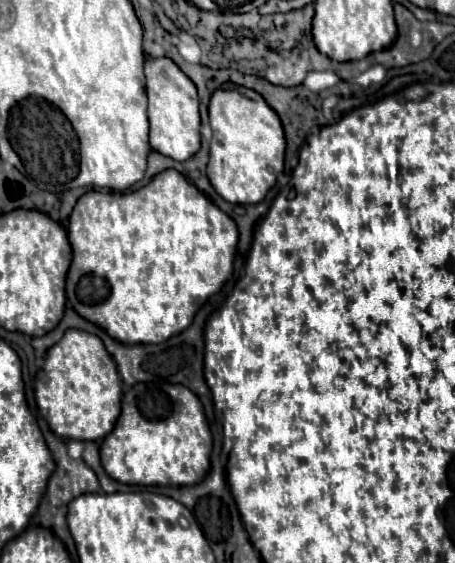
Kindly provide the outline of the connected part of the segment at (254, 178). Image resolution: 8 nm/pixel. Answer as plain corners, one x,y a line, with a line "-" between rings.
238,89
214,91
208,111
214,135
210,141
210,163
206,174
212,187
228,203
260,203
284,167
286,139
278,115
262,97
260,101
254,101

